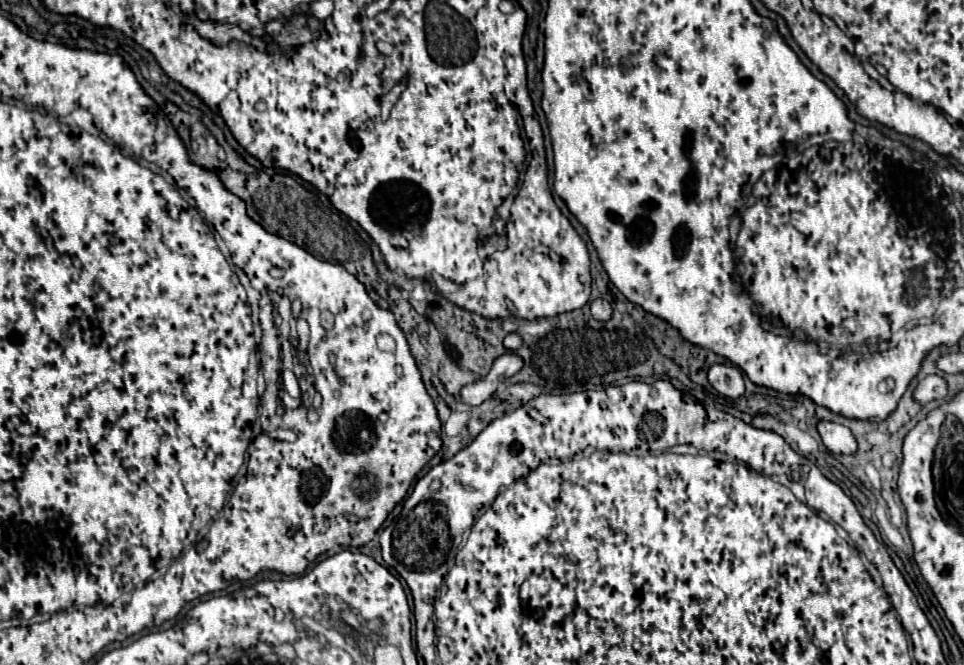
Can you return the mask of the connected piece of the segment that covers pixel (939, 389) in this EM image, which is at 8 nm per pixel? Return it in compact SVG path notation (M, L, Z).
M928 375L916 385L916 389L912 391L912 397L914 397L914 401L924 405L924 403L928 403L932 399L942 399L946 393L948 393L946 381L942 377L938 377L938 375Z

